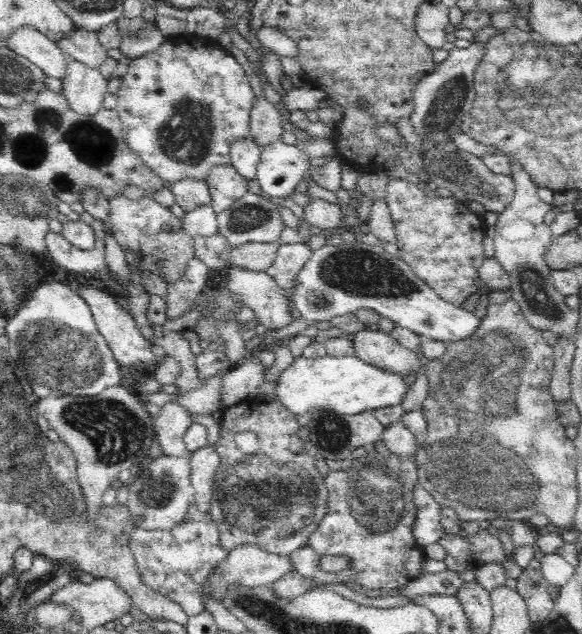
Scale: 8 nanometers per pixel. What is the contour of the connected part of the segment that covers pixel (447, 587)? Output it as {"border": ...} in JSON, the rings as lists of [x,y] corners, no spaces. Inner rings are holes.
{"border":[[[447,569],[444,572],[425,574],[421,578],[410,581],[400,594],[413,601],[422,594],[445,594],[455,596],[458,589],[464,584],[459,572]]]}

